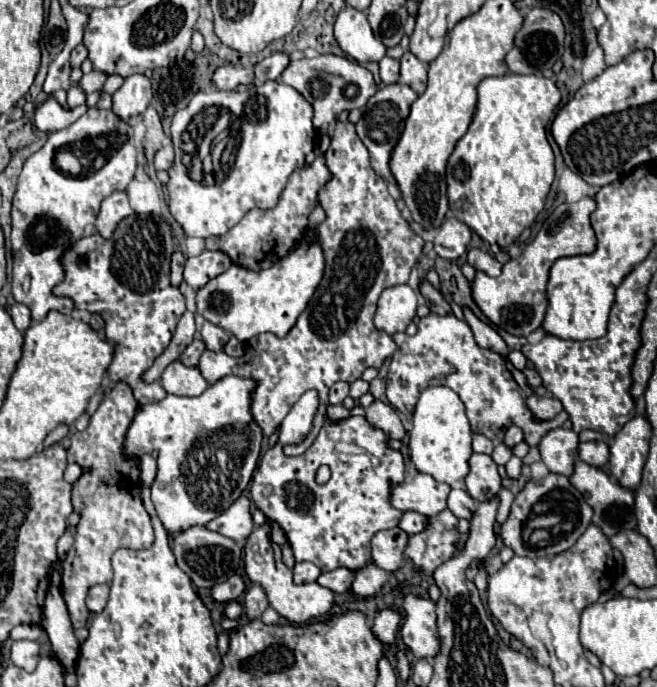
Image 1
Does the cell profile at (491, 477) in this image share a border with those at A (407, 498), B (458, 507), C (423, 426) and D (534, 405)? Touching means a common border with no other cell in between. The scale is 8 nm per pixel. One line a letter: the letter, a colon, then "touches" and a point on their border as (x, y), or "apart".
A: apart
B: touches (469, 494)
C: touches (469, 467)
D: apart

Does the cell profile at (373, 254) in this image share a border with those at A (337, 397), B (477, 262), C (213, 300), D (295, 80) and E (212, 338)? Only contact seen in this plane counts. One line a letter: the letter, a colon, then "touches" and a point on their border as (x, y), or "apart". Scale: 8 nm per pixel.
A: touches (332, 385)
B: apart
C: touches (307, 303)
D: touches (331, 125)
E: touches (214, 350)

